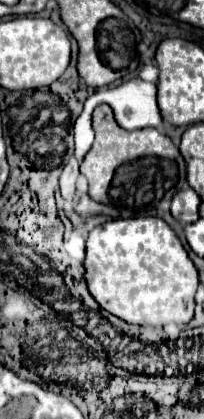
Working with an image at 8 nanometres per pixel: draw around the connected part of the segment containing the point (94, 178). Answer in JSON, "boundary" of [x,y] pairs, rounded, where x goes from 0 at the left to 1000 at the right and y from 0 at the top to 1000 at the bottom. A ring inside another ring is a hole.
{"boundary":[[[500,248],[451,277],[471,339],[392,391],[392,411],[431,425],[431,463],[451,477],[559,492],[608,520],[637,516],[775,516],[814,525],[882,568],[902,568],[902,539],[833,511],[843,468],[912,449],[912,387],[853,339],[765,305],[706,305],[618,315],[559,286],[549,263]]]}

